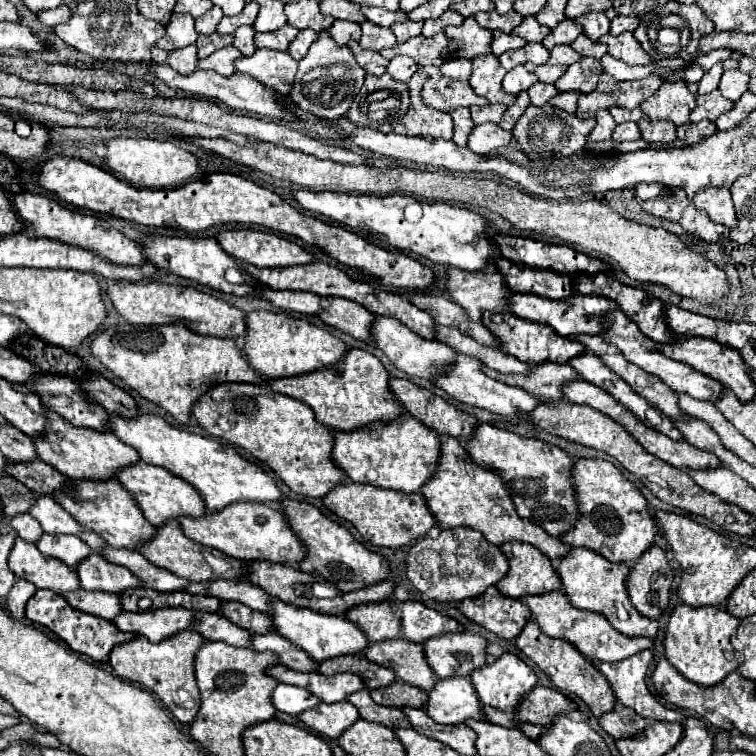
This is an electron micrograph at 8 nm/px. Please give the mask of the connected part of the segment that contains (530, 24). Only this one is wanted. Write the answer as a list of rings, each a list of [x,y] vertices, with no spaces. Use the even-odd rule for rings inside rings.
[[[526,16],[526,18],[522,20],[522,24],[512,30],[514,36],[524,38],[526,42],[540,42],[548,32],[550,32],[550,28],[538,24],[536,16]]]

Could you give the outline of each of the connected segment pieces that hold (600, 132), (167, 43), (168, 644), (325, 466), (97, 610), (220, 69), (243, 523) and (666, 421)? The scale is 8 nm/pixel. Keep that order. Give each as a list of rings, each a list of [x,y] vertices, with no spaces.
[[[598,110],[596,112],[596,128],[590,132],[590,136],[588,136],[588,140],[592,140],[592,142],[598,142],[598,140],[610,140],[612,138],[612,132],[614,132],[614,126],[616,126],[616,122],[614,122],[614,118],[610,116],[610,112],[608,110]]]
[[[174,12],[170,16],[170,24],[166,24],[166,36],[158,40],[156,46],[162,50],[178,50],[194,44],[196,40],[198,40],[198,34],[194,30],[194,18]]]
[[[190,628],[178,632],[176,636],[162,640],[158,644],[154,644],[142,636],[136,636],[134,640],[116,646],[110,652],[108,662],[120,678],[146,686],[162,700],[162,704],[182,724],[190,724],[200,708],[200,692],[196,686],[196,676],[194,676],[194,656],[204,642],[206,640],[202,636],[198,636],[196,630],[190,630]]]
[[[226,382],[226,384],[214,384],[212,390],[202,394],[198,402],[194,404],[194,418],[196,422],[212,436],[222,438],[234,446],[244,448],[248,454],[258,458],[260,462],[268,464],[274,474],[296,494],[310,496],[310,498],[324,498],[336,484],[342,482],[344,472],[330,460],[334,438],[332,430],[318,424],[314,418],[314,412],[310,406],[306,406],[300,400],[294,400],[290,396],[272,392],[268,386],[256,386],[256,384],[238,384],[238,382]]]
[[[76,588],[74,592],[66,592],[64,598],[72,608],[100,616],[104,620],[112,620],[122,612],[118,596],[110,596],[108,592],[86,592],[82,588]]]
[[[226,46],[218,52],[214,52],[212,56],[206,56],[202,60],[198,60],[198,68],[204,68],[204,70],[214,70],[222,76],[230,76],[234,74],[234,60],[240,58],[242,54],[234,48],[234,46]]]
[[[232,504],[230,508],[222,508],[222,512],[206,512],[198,520],[178,520],[182,524],[182,532],[190,536],[190,540],[216,548],[230,558],[238,560],[268,560],[282,562],[290,566],[298,566],[304,558],[304,544],[290,530],[282,510],[268,504]]]
[[[662,416],[662,424],[658,424],[658,426],[656,426],[656,430],[658,430],[658,432],[662,432],[662,434],[666,434],[666,436],[668,436],[668,438],[672,438],[672,440],[682,438],[682,436],[680,436],[680,432],[674,428],[674,424],[672,424],[672,420],[670,420],[668,416]]]

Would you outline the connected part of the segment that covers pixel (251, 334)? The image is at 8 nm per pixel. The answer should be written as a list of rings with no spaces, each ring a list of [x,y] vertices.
[[[250,312],[246,314],[246,342],[244,354],[250,366],[264,378],[286,378],[314,372],[320,366],[330,366],[342,360],[348,346],[332,336],[328,330],[310,324],[304,318],[292,318],[284,312]]]

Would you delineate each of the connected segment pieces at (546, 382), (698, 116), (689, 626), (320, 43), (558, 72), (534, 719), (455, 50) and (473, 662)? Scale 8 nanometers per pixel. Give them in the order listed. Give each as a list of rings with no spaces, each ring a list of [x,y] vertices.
[[[538,364],[538,366],[530,366],[530,376],[518,376],[518,374],[500,374],[500,372],[494,372],[490,368],[482,368],[482,372],[486,370],[488,376],[494,376],[496,380],[502,380],[504,384],[510,384],[510,386],[516,386],[516,388],[522,388],[524,392],[530,392],[532,396],[538,396],[542,400],[562,400],[564,394],[562,394],[562,384],[566,384],[568,380],[578,380],[578,374],[574,372],[574,368],[570,368],[568,364]]]
[[[714,90],[714,92],[706,94],[706,96],[700,96],[698,94],[696,96],[696,108],[690,114],[690,122],[700,122],[704,118],[714,122],[720,114],[730,112],[732,106],[734,106],[734,102],[732,100],[724,100],[720,96],[720,90]]]
[[[680,604],[670,612],[670,620],[664,634],[664,654],[670,660],[670,664],[694,684],[714,686],[720,680],[724,680],[724,676],[734,672],[742,662],[742,656],[734,652],[730,644],[730,636],[736,632],[740,622],[742,620],[734,618],[726,612],[726,608],[720,606],[692,608]]]
[[[320,32],[314,44],[310,46],[308,54],[300,60],[294,88],[290,90],[290,98],[294,104],[298,104],[302,110],[308,110],[316,116],[336,120],[348,112],[352,106],[354,96],[360,92],[364,84],[366,72],[358,66],[352,50],[348,46],[338,46],[334,40],[330,40],[330,32]]]
[[[526,64],[524,68],[534,72],[540,82],[550,82],[550,84],[554,84],[566,72],[566,66],[562,66],[562,64],[558,64],[558,66],[548,66],[548,64],[534,66],[534,64]]]
[[[536,686],[518,706],[518,728],[528,738],[538,740],[542,730],[554,720],[554,716],[566,714],[568,710],[576,710],[572,700],[552,688]]]
[[[466,18],[460,26],[446,28],[448,50],[452,58],[474,58],[478,54],[490,54],[492,32],[480,28],[474,18]]]
[[[468,630],[448,632],[446,636],[430,638],[430,640],[422,642],[422,648],[424,648],[426,662],[430,664],[430,668],[434,670],[434,674],[438,678],[448,678],[448,676],[454,676],[454,674],[468,678],[470,672],[474,672],[476,668],[486,664],[486,640],[478,634],[470,634]]]

